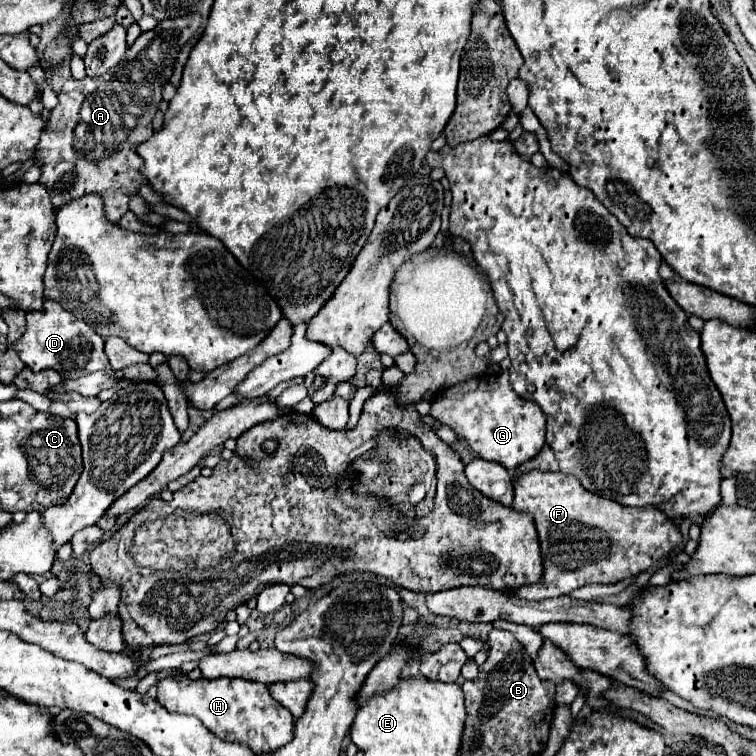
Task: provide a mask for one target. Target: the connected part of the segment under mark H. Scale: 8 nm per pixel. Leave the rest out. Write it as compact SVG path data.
M184 674L168 676L156 684L156 700L168 710L178 714L192 714L222 740L242 742L254 754L272 752L288 744L294 734L294 718L268 694L268 686L244 678L200 678L190 680Z

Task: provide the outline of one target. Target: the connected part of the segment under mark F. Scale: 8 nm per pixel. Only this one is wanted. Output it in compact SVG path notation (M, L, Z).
M532 470L516 478L512 508L534 516L542 548L542 578L532 586L508 590L510 596L524 600L546 600L588 584L614 584L638 576L682 542L678 526L660 508L630 508L600 498L562 472Z

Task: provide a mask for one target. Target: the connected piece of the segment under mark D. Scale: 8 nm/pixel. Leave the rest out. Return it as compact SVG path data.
M46 300L44 310L26 314L26 332L20 340L12 342L8 348L18 352L20 360L34 372L52 368L66 380L78 380L90 372L108 368L108 356L104 352L104 338L100 338L92 326L80 322L74 314L68 314L58 302Z

